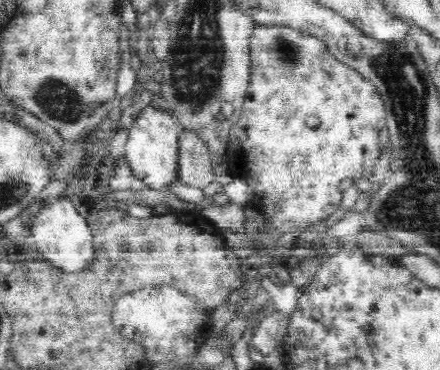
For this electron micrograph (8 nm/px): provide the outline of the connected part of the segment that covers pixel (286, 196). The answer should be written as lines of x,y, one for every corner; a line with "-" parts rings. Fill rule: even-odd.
259,25
255,27
251,37
252,73
250,83
245,92
242,112
235,124
230,128
230,139
227,141
227,148
222,156
222,161
228,165
229,174
234,177
246,179
246,182
259,198
259,204
263,209
263,215
276,228
276,232
290,232
291,230
304,228
307,224
319,222
323,216
329,216
337,206
340,206
341,191
339,186
345,178
357,178
357,176
369,176
373,174
373,166
381,153
379,147
379,131
386,126
386,109
382,96
378,93
376,86
356,68
341,62
316,36
304,33
301,30
291,28
287,25

